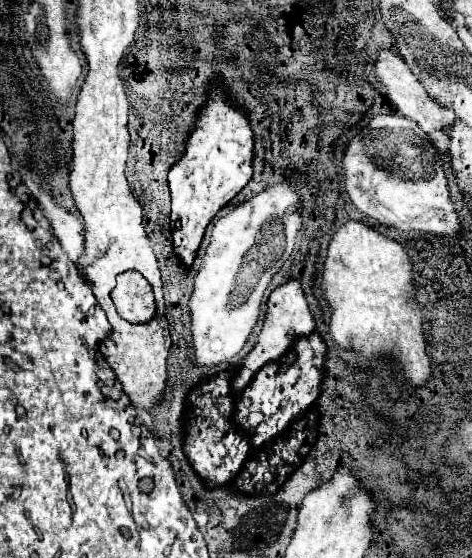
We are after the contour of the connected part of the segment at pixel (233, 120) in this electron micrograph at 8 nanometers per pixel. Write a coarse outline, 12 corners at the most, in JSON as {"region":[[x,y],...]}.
{"region":[[218,85],[168,173],[170,235],[192,265],[250,181],[254,133]]}

